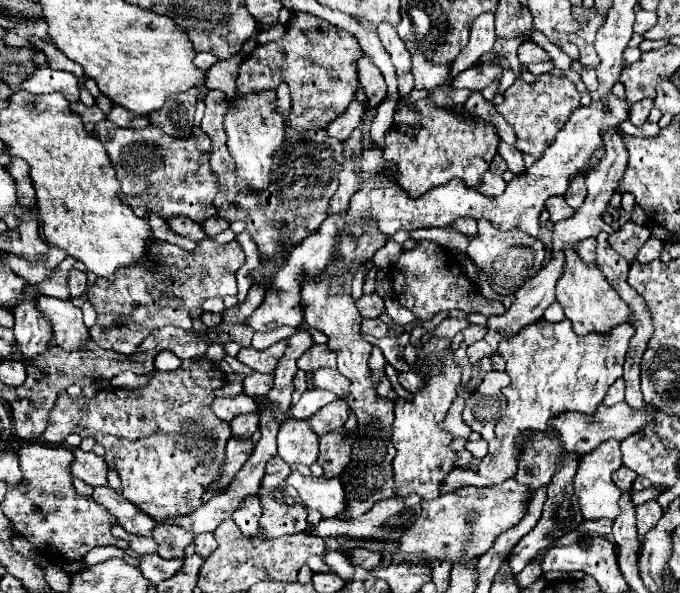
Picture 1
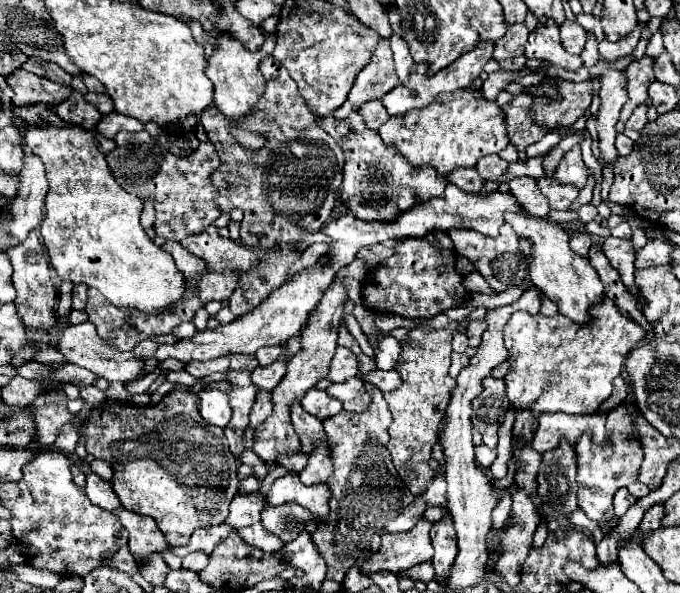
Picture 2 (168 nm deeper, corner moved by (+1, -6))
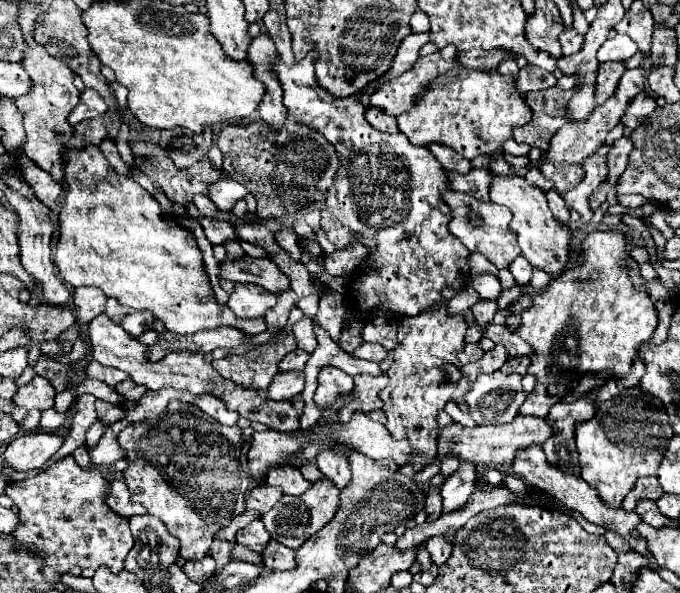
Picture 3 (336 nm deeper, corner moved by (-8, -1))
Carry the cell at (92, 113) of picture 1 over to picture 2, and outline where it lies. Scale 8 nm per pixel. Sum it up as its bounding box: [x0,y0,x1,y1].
[56,92,102,130]

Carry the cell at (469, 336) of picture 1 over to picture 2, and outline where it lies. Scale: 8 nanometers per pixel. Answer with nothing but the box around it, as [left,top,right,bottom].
[466,321,487,348]

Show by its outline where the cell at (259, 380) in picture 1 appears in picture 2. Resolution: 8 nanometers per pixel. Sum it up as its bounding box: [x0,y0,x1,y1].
[252,356,292,390]

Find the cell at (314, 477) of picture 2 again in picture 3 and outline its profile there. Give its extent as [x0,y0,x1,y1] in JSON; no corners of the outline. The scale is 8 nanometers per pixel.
[261,477,339,549]

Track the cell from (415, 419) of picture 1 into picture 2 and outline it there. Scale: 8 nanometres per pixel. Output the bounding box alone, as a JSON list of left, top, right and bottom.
[384,330,456,496]

